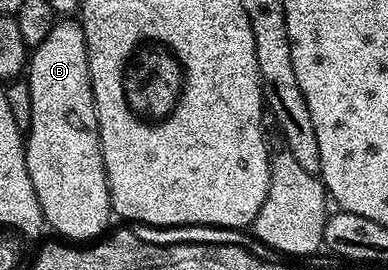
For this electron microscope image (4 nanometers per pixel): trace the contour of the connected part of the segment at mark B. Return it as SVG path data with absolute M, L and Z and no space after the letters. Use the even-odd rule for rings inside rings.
M57 20L50 35L46 35L42 43L34 46L26 66L26 80L30 99L33 100L33 115L26 132L24 158L30 171L30 183L34 183L34 195L38 195L38 203L44 212L47 228L61 233L56 235L72 243L91 242L109 228L108 217L113 216L113 211L112 201L108 197L108 176L100 150L92 80L88 74L88 48L84 42L84 26L79 20Z

